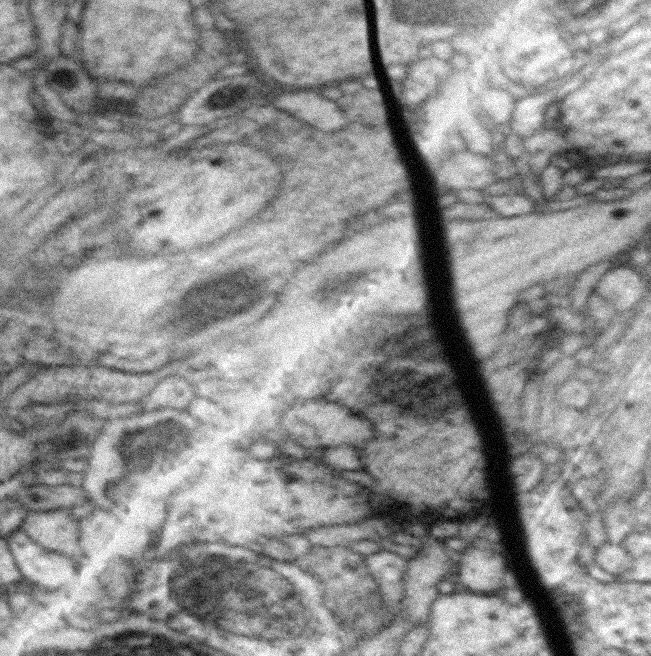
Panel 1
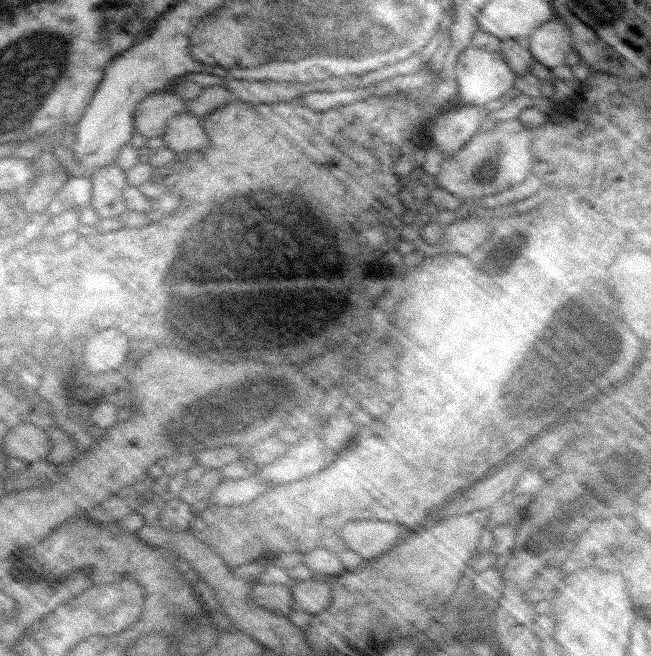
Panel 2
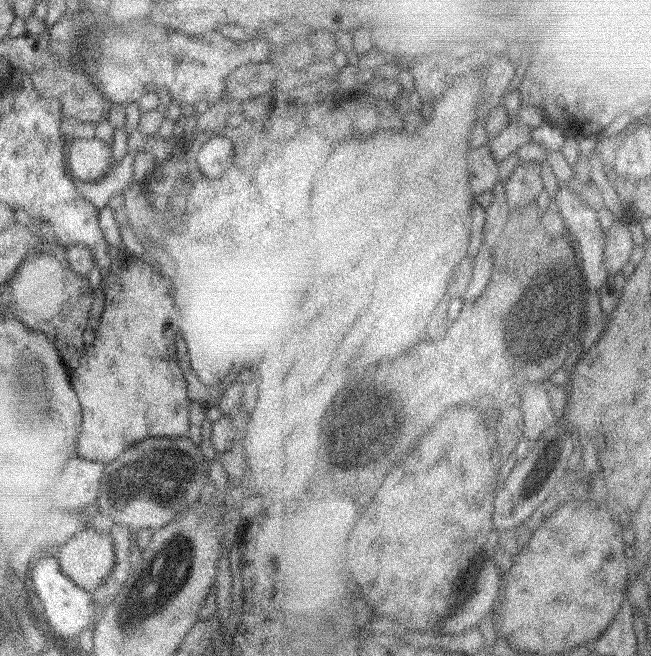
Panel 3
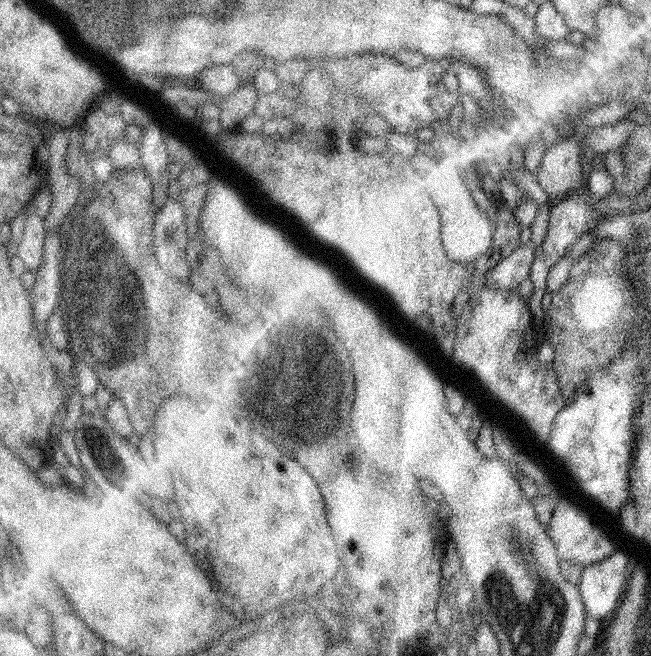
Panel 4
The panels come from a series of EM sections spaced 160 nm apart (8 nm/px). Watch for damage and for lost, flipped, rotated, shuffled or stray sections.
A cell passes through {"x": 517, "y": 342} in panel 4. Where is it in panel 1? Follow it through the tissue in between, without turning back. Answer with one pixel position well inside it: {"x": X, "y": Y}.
{"x": 243, "y": 502}

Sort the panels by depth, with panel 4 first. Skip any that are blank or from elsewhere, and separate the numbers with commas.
4, 3, 1, 2

